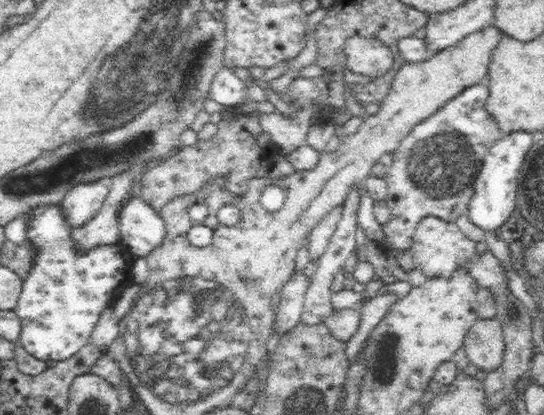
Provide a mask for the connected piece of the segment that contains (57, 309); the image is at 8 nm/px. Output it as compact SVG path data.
M42 203L33 206L25 215L24 234L31 250L31 263L16 306L16 313L22 319L22 334L19 342L44 360L60 360L72 356L91 341L91 334L103 312L119 300L124 288L134 283L132 268L136 256L128 248L126 241L100 243L80 248L74 236L75 224L68 216L64 203Z

